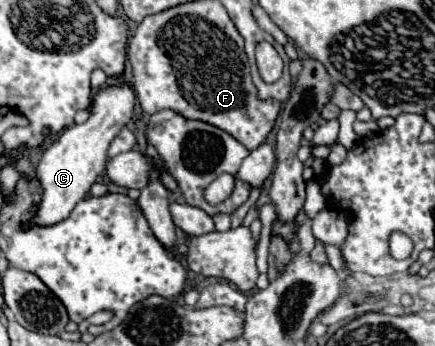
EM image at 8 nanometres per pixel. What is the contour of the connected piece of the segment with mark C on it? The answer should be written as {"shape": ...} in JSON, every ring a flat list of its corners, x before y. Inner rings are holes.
{"shape":[[119,83,111,87,97,89,91,101,89,119,83,125,73,125,63,129,59,139,43,153,35,179,43,185,43,201,33,219,35,225,55,225,69,217,73,207,89,193,89,187,105,171,107,149,119,131,133,119,135,91,129,83]]}

